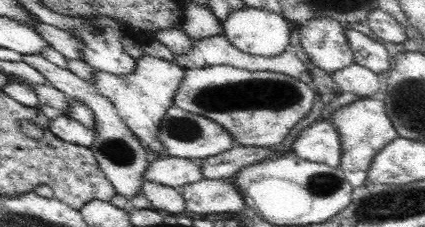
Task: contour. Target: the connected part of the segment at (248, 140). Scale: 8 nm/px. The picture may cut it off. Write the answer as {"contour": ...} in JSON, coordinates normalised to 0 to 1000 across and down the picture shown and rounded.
{"contour":[[[499,291],[492,300],[447,300],[435,308],[433,352],[424,366],[409,423],[409,458],[419,476],[456,502],[496,520],[515,537],[565,643],[642,648],[659,634],[682,577],[734,476],[741,401],[732,374],[652,317],[602,313],[548,300],[546,291]]]}

